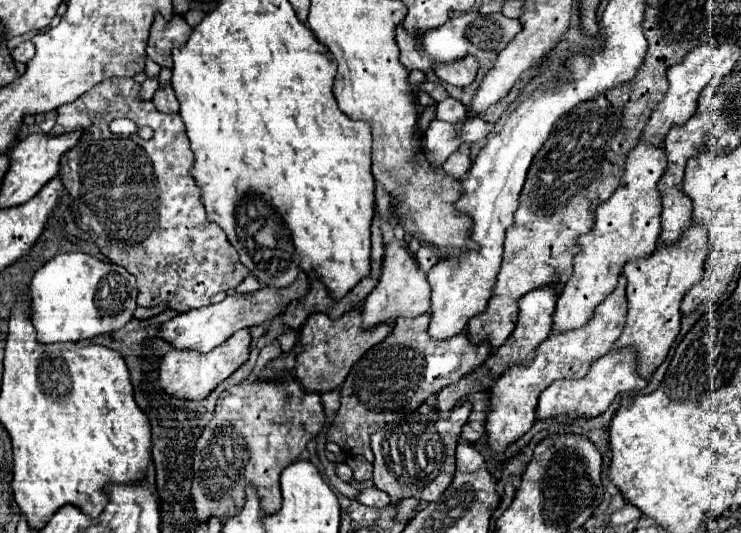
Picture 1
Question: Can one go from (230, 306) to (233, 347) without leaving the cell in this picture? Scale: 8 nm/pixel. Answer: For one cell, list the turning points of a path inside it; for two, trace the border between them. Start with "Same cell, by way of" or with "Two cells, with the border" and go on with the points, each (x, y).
Two cells, with the border (173, 349), (207, 354), (220, 346), (220, 344), (226, 342), (238, 330), (250, 329)

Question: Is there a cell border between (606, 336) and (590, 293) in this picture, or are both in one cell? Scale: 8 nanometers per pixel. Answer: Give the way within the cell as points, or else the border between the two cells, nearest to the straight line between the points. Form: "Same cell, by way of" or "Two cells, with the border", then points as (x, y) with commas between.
Two cells, with the border (552, 334), (569, 332), (570, 330), (577, 330), (578, 328), (585, 326), (593, 318), (596, 308), (616, 289), (620, 274), (622, 272)

